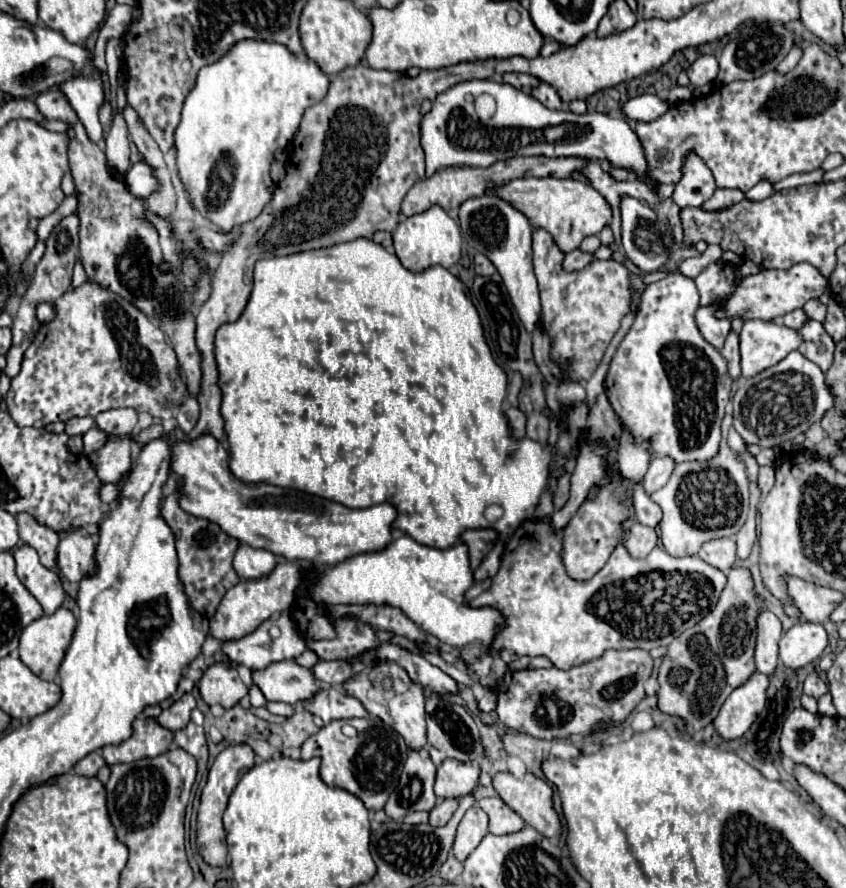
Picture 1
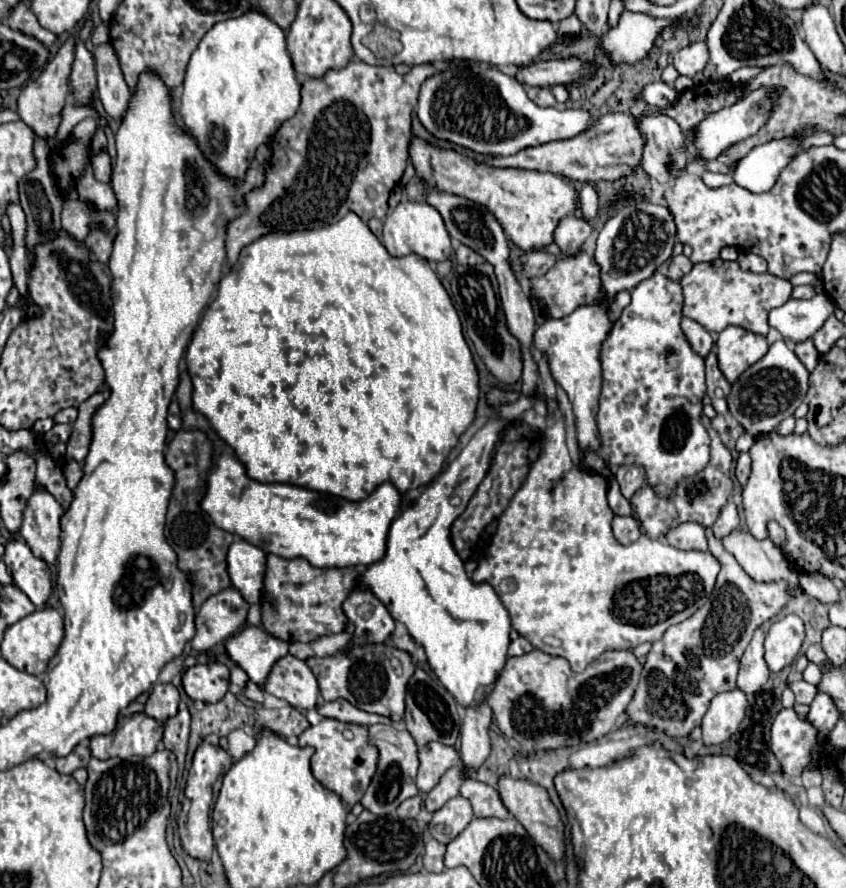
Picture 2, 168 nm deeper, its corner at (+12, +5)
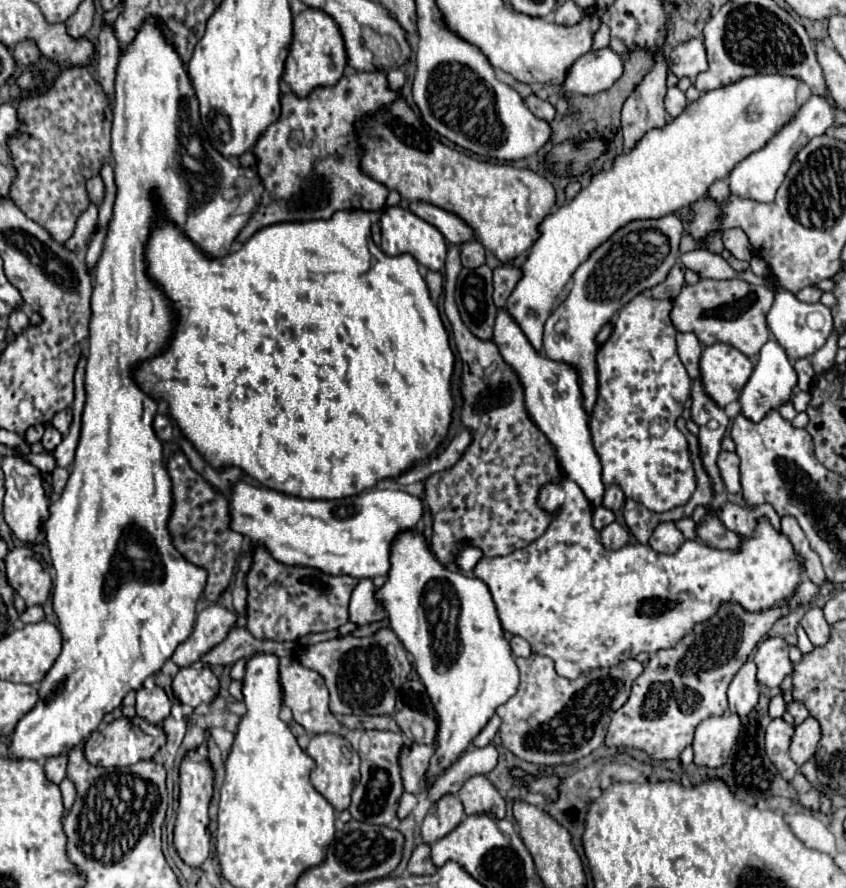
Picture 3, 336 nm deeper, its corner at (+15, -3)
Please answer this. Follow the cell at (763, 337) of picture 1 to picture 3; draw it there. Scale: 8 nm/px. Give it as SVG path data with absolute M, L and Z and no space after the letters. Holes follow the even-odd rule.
M713 344L703 348L701 378L705 392L719 404L727 406L737 400L753 372L753 360L731 344Z

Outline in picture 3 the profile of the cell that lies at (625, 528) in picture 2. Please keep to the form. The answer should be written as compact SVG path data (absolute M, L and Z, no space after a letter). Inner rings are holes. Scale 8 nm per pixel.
M613 522L601 530L601 542L609 550L619 550L629 542L629 532L621 524Z

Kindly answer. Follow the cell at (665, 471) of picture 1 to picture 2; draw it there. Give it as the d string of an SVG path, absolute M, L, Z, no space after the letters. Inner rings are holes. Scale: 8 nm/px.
M618 466L614 472L618 484L620 484L620 492L624 498L632 498L632 494L644 486L644 468L640 466Z

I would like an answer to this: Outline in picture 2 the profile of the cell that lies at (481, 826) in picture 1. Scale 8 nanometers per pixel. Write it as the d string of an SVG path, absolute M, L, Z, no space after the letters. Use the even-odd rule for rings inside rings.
M456 796L434 812L428 822L428 830L438 842L448 844L448 840L458 836L468 826L468 820L472 820L472 808L466 798Z

